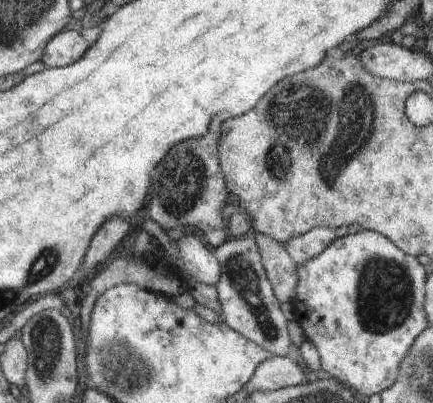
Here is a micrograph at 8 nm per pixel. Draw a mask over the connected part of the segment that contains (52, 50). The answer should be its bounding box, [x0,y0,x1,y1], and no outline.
[39,29,89,68]

